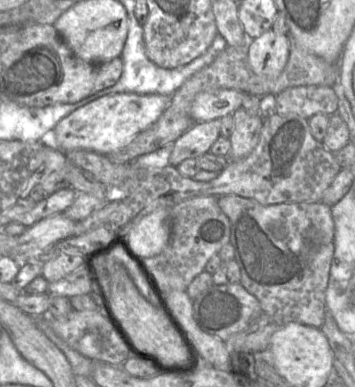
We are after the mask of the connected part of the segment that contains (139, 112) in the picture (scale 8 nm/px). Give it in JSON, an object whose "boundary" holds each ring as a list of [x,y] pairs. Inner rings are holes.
{"boundary":[[[117,93],[117,94],[110,94],[110,95],[103,96],[95,101],[92,101],[92,102],[76,109],[75,111],[70,113],[68,116],[64,117],[62,120],[60,120],[58,122],[58,124],[55,126],[55,128],[53,129],[51,134],[46,139],[44,137],[41,138],[40,141],[42,141],[46,147],[57,147],[64,153],[71,151],[71,150],[89,150],[89,151],[93,151],[93,152],[99,153],[99,154],[108,156],[109,154],[126,146],[139,133],[148,129],[152,124],[154,124],[166,110],[168,104],[170,102],[170,97],[171,96],[163,96],[163,95],[157,95],[157,94],[140,95],[140,94],[136,94],[136,93]]]}

